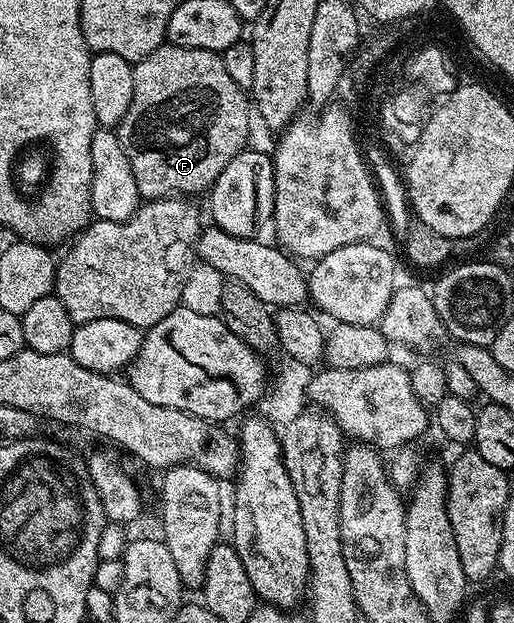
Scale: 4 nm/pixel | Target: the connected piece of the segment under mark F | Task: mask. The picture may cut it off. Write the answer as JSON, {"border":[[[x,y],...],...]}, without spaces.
{"border":[[[165,43],[145,59],[134,62],[133,103],[129,103],[129,111],[125,111],[125,119],[121,119],[117,132],[125,155],[129,155],[129,167],[133,167],[140,198],[206,194],[217,175],[225,171],[229,159],[248,148],[251,117],[253,121],[248,94],[233,81],[218,53]]]}

